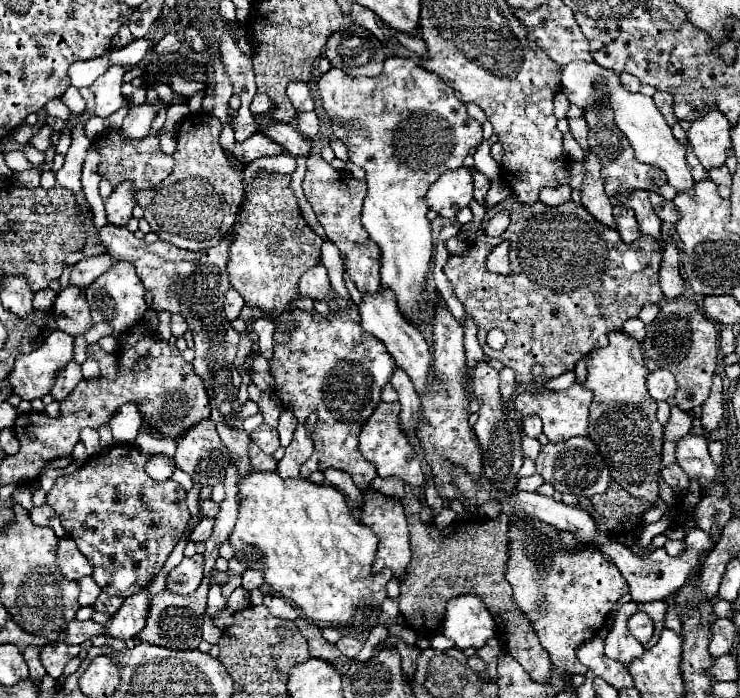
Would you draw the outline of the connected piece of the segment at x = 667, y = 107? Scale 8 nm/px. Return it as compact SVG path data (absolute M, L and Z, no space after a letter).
M657 91L657 93L653 95L653 101L655 101L655 105L659 107L659 111L663 113L667 125L673 127L673 123L677 121L675 115L673 115L673 97L671 97L669 93L665 93L665 91Z

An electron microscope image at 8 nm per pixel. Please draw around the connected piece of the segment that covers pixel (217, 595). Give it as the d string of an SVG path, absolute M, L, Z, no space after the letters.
M211 584L209 588L208 598L207 598L207 612L211 619L215 615L226 608L227 603L224 601L222 596L222 587L218 584Z

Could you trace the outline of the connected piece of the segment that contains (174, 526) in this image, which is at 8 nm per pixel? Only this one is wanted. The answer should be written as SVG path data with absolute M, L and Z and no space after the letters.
M113 445L105 453L89 457L83 467L75 471L75 475L61 475L47 493L47 505L51 505L59 513L67 535L77 543L77 549L93 565L95 583L103 593L113 597L125 599L149 587L153 577L163 569L177 541L183 537L189 521L185 489L181 489L181 485L173 479L165 483L153 481L145 473L147 461L149 455L141 453L135 445Z

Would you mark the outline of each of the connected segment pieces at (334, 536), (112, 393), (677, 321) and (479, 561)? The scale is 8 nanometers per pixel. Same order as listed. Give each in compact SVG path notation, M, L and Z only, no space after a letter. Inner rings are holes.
M253 471L239 483L239 493L243 495L243 501L229 541L235 547L235 557L247 567L263 571L265 583L269 583L273 591L293 601L309 619L325 621L333 627L349 625L357 609L379 609L385 599L385 585L393 573L385 569L381 573L381 583L377 583L371 565L379 539L369 527L355 519L345 497L335 487L315 485L307 479L281 479L277 473Z
M143 321L133 325L127 333L119 335L117 349L117 377L115 381L107 377L83 379L67 401L61 401L61 417L51 419L45 413L23 413L17 417L13 431L21 445L17 455L9 455L1 465L1 485L19 483L31 485L45 465L57 457L69 457L73 447L79 443L79 431L83 427L99 429L109 423L115 411L125 403L135 403L143 415L143 421L159 431L163 437L179 439L185 431L209 419L209 395L203 387L201 377L195 373L193 365L187 363L181 351L169 341L157 339L155 331L151 331ZM143 361L147 365L145 371L133 373L135 363Z
M675 299L661 305L657 317L645 325L645 341L643 353L645 357L655 357L661 369L667 369L677 379L677 395L675 403L683 411L691 411L709 397L711 377L717 367L717 339L719 331L715 323L703 315L697 303L687 299Z
M407 485L405 497L401 499L411 531L411 563L407 567L407 579L401 583L399 611L409 627L417 637L433 639L433 633L441 631L445 603L459 593L475 593L489 607L503 649L511 653L535 681L547 681L551 675L547 651L539 645L527 617L517 613L511 587L503 577L503 565L507 565L507 515L495 519L455 519L449 527L435 529L433 525L423 525L419 521L419 493L421 487Z

